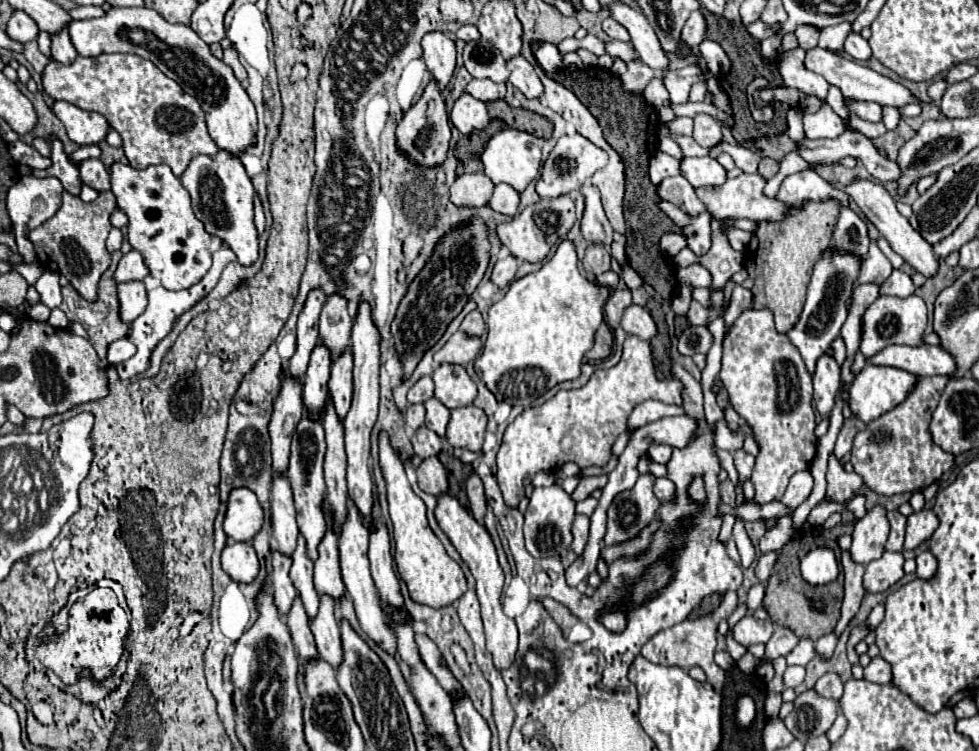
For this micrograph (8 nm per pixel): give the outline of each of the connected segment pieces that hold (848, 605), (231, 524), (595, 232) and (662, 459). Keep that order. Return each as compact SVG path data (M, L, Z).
M847 551L841 553L841 565L845 571L845 599L843 599L843 607L841 607L841 619L835 627L837 635L841 635L845 631L845 627L849 625L849 621L855 617L855 613L859 611L861 599L865 595L865 589L863 589L863 571L865 569L859 563L853 563Z
M233 489L227 505L223 531L233 541L251 541L263 527L263 509L253 491Z
M585 183L581 189L583 197L585 197L585 213L581 219L581 235L585 237L585 241L589 243L599 243L599 233L605 233L605 245L611 245L611 235L613 233L605 211L601 207L601 199L599 199L599 189L593 183Z
M651 445L649 447L649 455L651 455L651 459L655 463L663 463L665 465L671 459L671 453L673 453L673 449L669 445Z

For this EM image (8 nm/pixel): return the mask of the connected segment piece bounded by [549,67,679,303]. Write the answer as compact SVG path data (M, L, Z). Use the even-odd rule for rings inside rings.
M563 67L555 73L549 73L549 77L565 85L569 91L573 91L579 97L579 101L597 117L607 143L621 155L625 163L625 177L627 177L625 223L633 235L633 243L629 243L629 249L627 249L629 265L641 275L645 283L649 283L665 301L671 303L673 293L677 291L677 275L675 275L677 267L659 249L659 239L663 233L671 233L679 229L661 209L657 209L655 213L655 199L659 197L657 197L655 185L649 181L649 161L655 155L657 145L659 145L657 111L643 97L625 93L621 87L621 81L615 79L611 73L607 73L603 67L585 67L579 71L569 71ZM633 101L635 101L635 113L633 113Z

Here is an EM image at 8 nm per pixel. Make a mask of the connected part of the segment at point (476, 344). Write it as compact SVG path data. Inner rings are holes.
M457 331L451 335L451 339L445 343L445 347L435 353L435 361L467 365L469 361L475 361L479 349L481 349L481 341L477 337L469 337L467 333Z

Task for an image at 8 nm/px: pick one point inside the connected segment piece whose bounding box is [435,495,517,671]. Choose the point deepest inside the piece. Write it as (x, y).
(472, 541)

